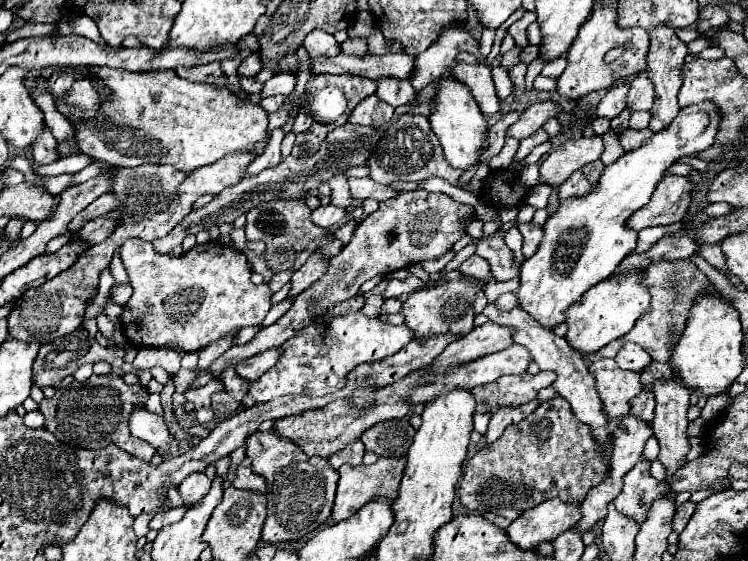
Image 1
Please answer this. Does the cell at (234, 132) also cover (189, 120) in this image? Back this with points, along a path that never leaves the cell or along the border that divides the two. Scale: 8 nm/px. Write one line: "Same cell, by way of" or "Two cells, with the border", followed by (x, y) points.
Same cell, by way of (212, 124)

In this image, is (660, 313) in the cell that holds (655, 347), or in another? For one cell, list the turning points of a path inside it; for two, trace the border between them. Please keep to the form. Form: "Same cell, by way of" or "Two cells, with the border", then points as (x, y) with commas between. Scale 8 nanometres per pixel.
Same cell, by way of (663, 330)

